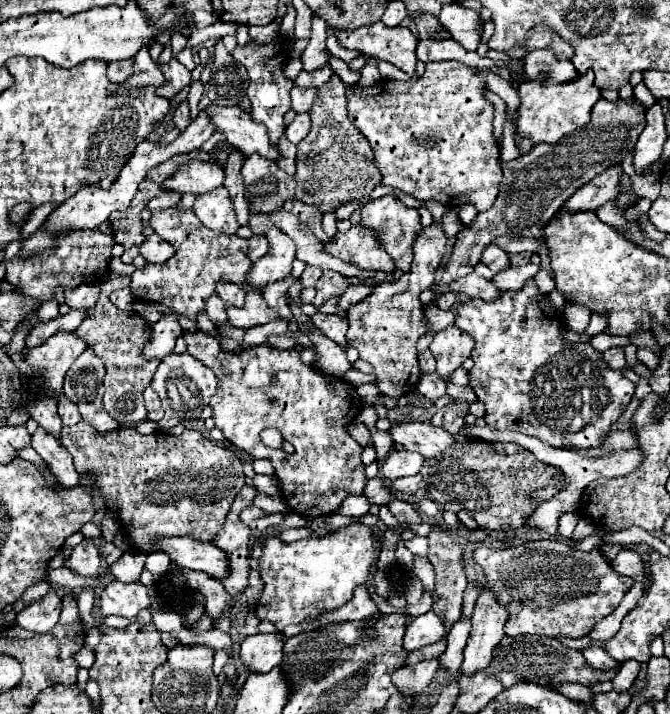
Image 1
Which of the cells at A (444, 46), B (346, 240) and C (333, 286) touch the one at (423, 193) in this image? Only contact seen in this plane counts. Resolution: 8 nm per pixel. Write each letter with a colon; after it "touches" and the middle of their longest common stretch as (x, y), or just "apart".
A: touches (457, 61)
B: apart
C: apart

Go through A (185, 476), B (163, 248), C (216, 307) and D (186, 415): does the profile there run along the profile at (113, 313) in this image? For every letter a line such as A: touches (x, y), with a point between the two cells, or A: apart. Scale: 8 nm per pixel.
A: touches (127, 424)
B: apart
C: apart
D: touches (155, 372)

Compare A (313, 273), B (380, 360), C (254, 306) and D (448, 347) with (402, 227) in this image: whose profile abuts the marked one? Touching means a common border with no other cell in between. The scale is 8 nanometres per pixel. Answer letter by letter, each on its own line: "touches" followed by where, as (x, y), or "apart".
A: apart
B: touches (412, 252)
C: apart
D: apart

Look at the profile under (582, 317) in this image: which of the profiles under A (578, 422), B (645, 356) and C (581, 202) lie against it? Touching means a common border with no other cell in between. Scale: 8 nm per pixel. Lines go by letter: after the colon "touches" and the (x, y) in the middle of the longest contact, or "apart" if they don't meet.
A: touches (563, 321)
B: apart
C: apart

